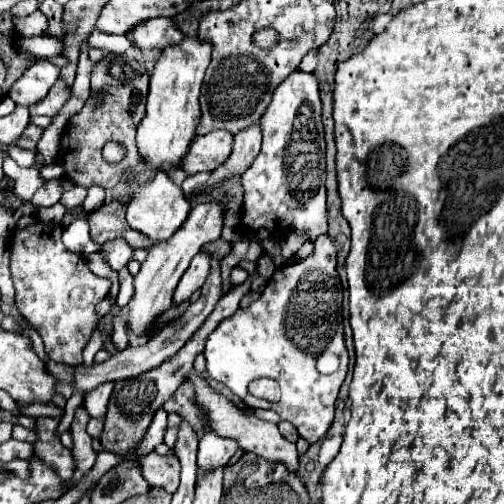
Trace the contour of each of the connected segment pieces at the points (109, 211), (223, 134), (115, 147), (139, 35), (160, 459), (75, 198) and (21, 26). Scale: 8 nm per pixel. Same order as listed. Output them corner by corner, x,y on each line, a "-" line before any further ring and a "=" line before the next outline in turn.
112,202
104,204
100,210
90,214
90,236
94,242
104,244
114,238
122,238
128,242
130,248
152,248
154,242
136,230
126,226
126,206
=
214,130
210,134
196,136
190,142
188,152
182,156
180,168
188,174
212,172
226,160
226,154
230,154
232,142
234,142
234,136
228,130
=
108,142
106,146
104,146
104,158
108,160
108,162
118,162
118,160
122,160
122,156
126,154
126,150
124,150
124,146
120,146
120,144
116,144
116,142
=
152,18
150,22
142,22
142,26
130,30
126,36
140,50
164,50
166,46
172,46
172,42
180,42
184,38
172,18
=
156,452
138,456
138,466
142,470
142,476
150,486
166,488
166,492
174,492
180,482
180,460
174,454
160,456
=
72,188
72,190
64,192
64,196
62,196
62,200
60,200
60,202
72,210
72,208
76,208
76,206
80,206
80,204
82,204
82,200
84,200
86,192
88,192
88,188
=
36,10
34,14
24,16
24,18
12,18
12,22
14,22
18,34
22,34
22,36
44,36
44,30
48,26
48,20
40,10

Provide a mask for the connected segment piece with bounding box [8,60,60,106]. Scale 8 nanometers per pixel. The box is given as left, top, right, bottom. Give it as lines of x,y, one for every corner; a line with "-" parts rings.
40,60
36,62
34,66
30,66
22,78
18,78
14,82
14,86
10,88
10,98
16,102
16,104
22,104
22,106
32,106
34,102
42,100
50,86
56,82
56,78
60,76
60,68
54,66
52,62
48,60

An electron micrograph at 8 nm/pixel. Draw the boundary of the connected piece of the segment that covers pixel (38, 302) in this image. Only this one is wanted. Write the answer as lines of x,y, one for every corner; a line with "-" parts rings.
36,220
28,228
16,228
10,234
10,272
12,272
12,282
16,288
16,306
20,314
36,328
36,332
42,336
46,352
50,360
58,364
68,364
68,366
80,366
82,364
82,350
90,340
90,334
96,326
96,304
108,294
110,290
110,280
94,276
86,260
80,254
72,254
64,244
62,244
62,224
50,224

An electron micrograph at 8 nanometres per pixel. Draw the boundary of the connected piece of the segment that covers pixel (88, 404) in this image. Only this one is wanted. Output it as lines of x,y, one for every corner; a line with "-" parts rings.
106,382
106,384
100,384
98,388
94,388
92,392
88,392
84,396
84,408
88,410
88,414
92,418
98,418
102,420
104,414
106,414
106,404
108,404
108,398
112,394
112,388
114,388
114,382

